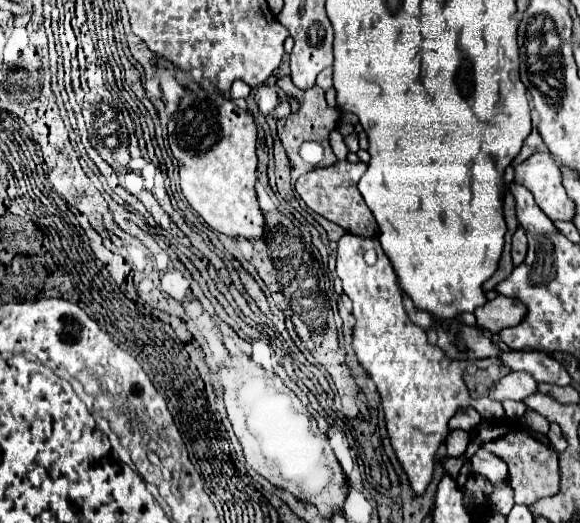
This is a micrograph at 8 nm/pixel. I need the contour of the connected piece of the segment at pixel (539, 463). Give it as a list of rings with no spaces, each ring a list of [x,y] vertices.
[[[509,429],[499,439],[481,443],[481,447],[495,453],[499,459],[503,459],[507,463],[507,467],[509,467],[509,487],[515,493],[515,503],[533,505],[535,501],[539,501],[543,497],[553,497],[559,491],[557,451],[551,449],[551,447],[545,447],[527,429]]]

